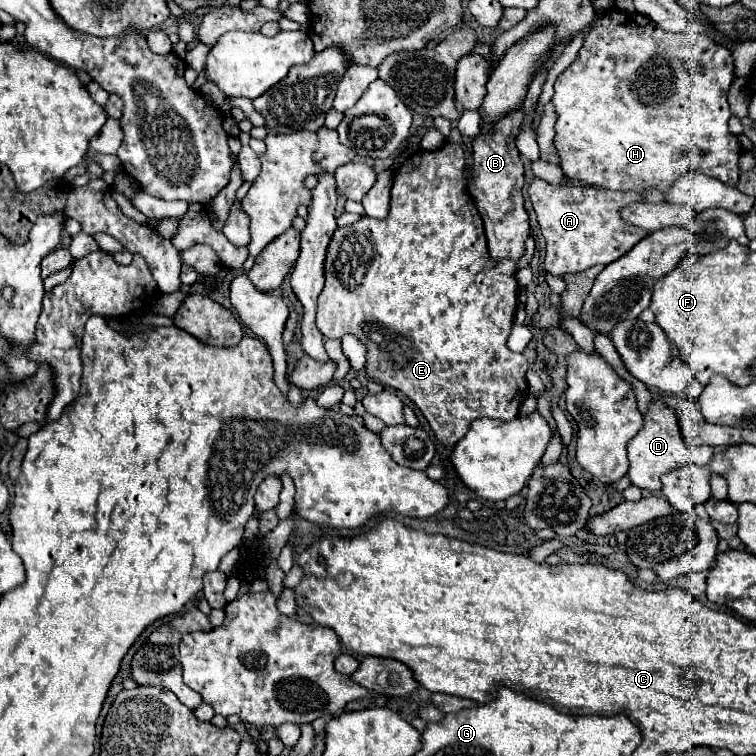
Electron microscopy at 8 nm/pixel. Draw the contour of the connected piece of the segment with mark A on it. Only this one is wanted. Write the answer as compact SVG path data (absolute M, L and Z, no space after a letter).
M536 178L528 188L528 198L534 204L542 236L546 238L544 268L548 274L558 278L564 274L584 272L596 264L612 264L648 234L638 226L626 224L618 216L618 210L624 208L626 202L642 200L642 196L636 192L612 192L594 186L574 188L562 184L546 184L544 180Z

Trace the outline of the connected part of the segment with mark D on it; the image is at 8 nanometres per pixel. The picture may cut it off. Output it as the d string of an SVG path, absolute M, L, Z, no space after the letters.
M652 390L650 394L652 394L652 400L648 404L648 412L644 414L644 424L640 432L628 442L628 460L630 460L628 478L632 480L634 486L648 490L650 494L658 494L662 488L660 476L680 464L688 464L690 450L684 444L684 438L680 436L680 426L676 426L676 412L672 412L672 408L666 408L668 404L664 404L664 400L654 398L660 394L664 396L664 392Z

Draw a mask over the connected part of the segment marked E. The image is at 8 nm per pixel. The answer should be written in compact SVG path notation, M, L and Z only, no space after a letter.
M444 144L442 148L428 152L428 150L418 150L414 152L394 174L394 186L392 186L392 204L390 204L390 214L384 220L374 220L368 216L362 216L356 224L336 228L328 252L326 252L326 262L324 262L324 274L326 274L326 284L324 290L318 296L318 316L316 316L316 326L324 334L324 338L340 338L342 334L354 334L366 348L366 372L374 382L380 382L382 386L390 386L406 394L426 416L428 424L436 432L436 438L444 446L454 446L470 428L470 422L476 418L494 418L494 420L512 420L520 412L520 404L524 402L524 394L528 394L528 384L526 384L526 372L528 372L528 360L524 354L512 352L508 348L508 336L512 332L514 324L514 314L516 314L516 264L514 262L492 262L488 256L486 248L486 238L484 238L484 224L480 220L476 202L468 194L464 186L464 152L460 146L450 146Z

